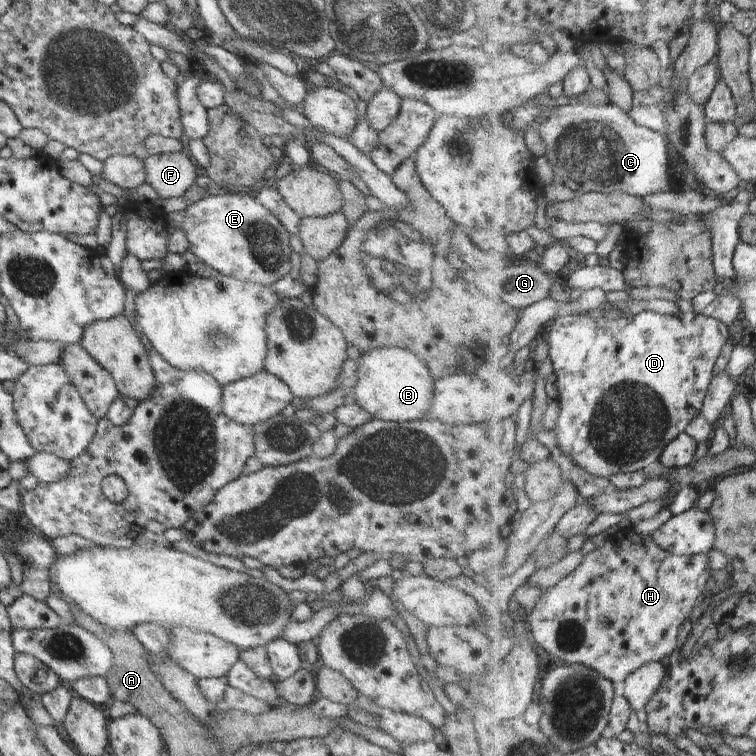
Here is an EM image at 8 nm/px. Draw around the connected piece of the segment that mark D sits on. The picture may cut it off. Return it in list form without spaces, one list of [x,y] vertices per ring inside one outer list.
[[[645,311],[632,317],[620,317],[616,320],[600,316],[594,318],[588,314],[576,312],[572,315],[558,317],[550,333],[551,360],[555,372],[547,380],[546,391],[550,399],[558,401],[560,404],[560,415],[555,429],[558,436],[560,448],[572,456],[574,461],[588,472],[595,476],[612,477],[621,473],[634,473],[638,470],[651,468],[652,464],[661,461],[668,446],[686,433],[688,426],[692,424],[694,418],[701,416],[704,412],[704,402],[711,392],[712,382],[715,380],[714,368],[720,364],[720,356],[724,356],[724,346],[731,340],[731,331],[728,324],[716,318],[706,318],[706,316],[686,316],[686,320],[681,315],[664,315],[658,312]]]

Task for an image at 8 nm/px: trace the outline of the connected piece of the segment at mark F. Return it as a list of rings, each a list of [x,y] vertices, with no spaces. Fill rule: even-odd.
[[[187,151],[162,155],[148,155],[142,160],[146,172],[146,184],[158,194],[158,198],[182,197],[202,173]]]

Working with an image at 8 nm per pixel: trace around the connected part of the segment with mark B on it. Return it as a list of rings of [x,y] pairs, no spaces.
[[[398,347],[374,348],[358,358],[358,380],[354,386],[356,404],[372,419],[404,423],[421,421],[432,404],[434,378],[426,364],[410,350]]]

